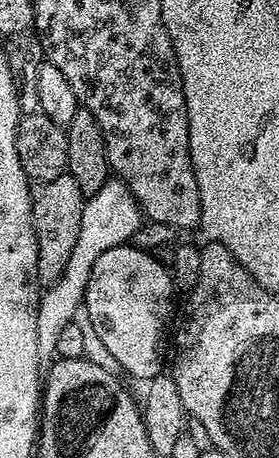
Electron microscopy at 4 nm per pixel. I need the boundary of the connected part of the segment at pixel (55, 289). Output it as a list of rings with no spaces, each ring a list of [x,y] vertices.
[[[111,177],[96,194],[89,196],[82,204],[80,217],[80,237],[76,237],[76,249],[72,249],[72,257],[68,257],[68,265],[64,265],[64,273],[55,283],[49,284],[38,296],[38,312],[36,313],[36,353],[39,368],[49,368],[54,362],[58,350],[56,341],[60,332],[79,318],[86,302],[88,277],[92,277],[92,265],[100,253],[108,253],[108,249],[116,249],[129,244],[134,235],[142,227],[144,216],[138,202],[132,197],[121,179]]]

